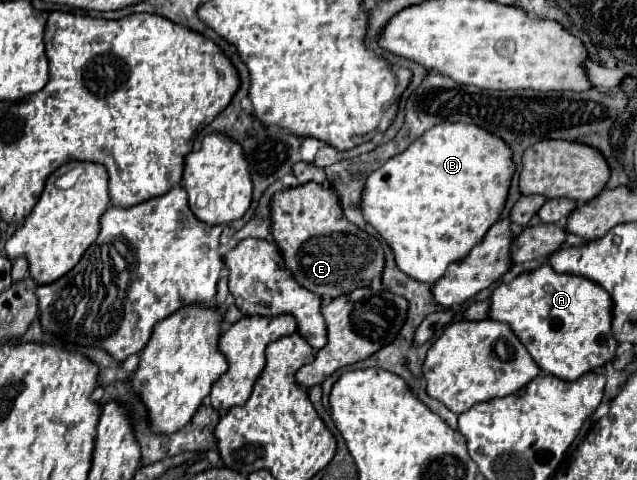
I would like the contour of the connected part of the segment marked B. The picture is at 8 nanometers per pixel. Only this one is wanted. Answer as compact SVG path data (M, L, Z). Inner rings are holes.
M444 122L370 174L362 212L390 244L398 268L414 280L434 284L500 218L514 170L512 150L504 140L474 124Z

